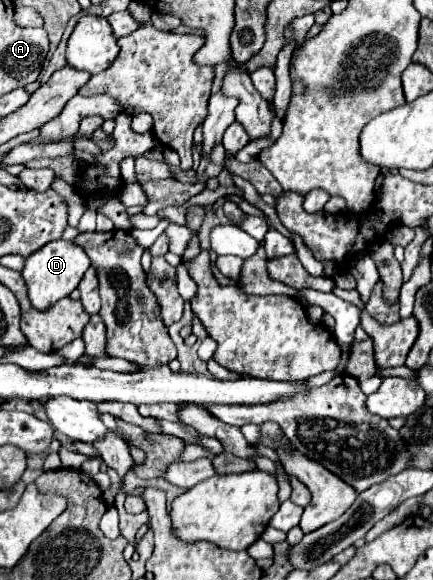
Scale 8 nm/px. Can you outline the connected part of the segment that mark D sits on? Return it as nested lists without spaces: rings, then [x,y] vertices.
[[[56,240],[56,242],[42,246],[38,252],[34,252],[32,256],[26,258],[26,264],[22,270],[22,278],[26,282],[28,298],[30,298],[32,306],[38,310],[46,310],[46,308],[54,306],[58,300],[62,300],[64,296],[70,296],[70,292],[76,290],[78,282],[82,280],[82,276],[88,268],[90,268],[90,260],[88,260],[86,252],[72,242]]]

